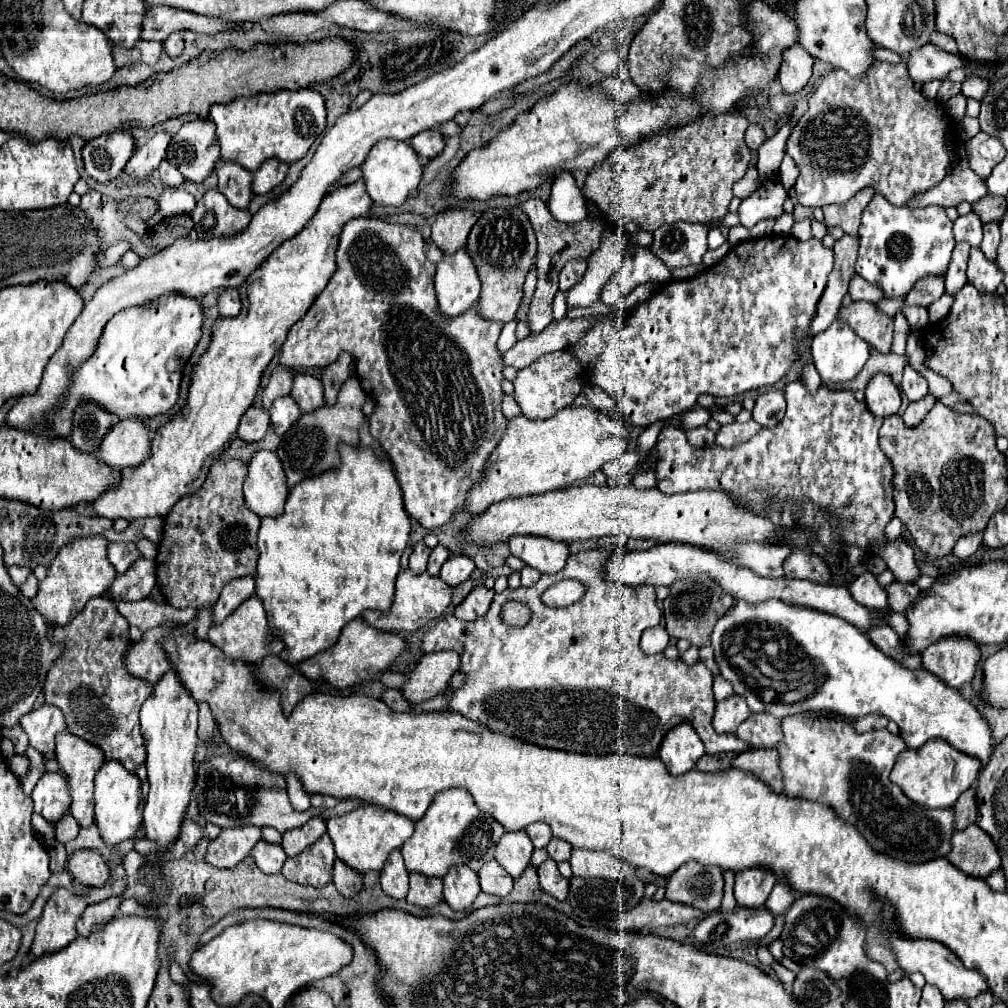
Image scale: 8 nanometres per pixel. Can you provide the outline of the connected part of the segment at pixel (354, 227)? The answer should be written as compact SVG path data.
M353 218L343 226L341 238L339 238L339 246L335 252L335 260L337 260L337 270L331 276L329 284L325 286L325 290L317 296L317 300L313 302L313 306L309 308L309 312L305 314L305 318L301 318L297 324L293 324L293 328L287 334L287 340L283 344L281 350L281 364L301 370L301 368L325 368L329 364L333 364L339 356L341 350L347 350L355 356L356 374L359 374L361 386L363 390L377 402L377 410L373 412L373 416L369 418L369 432L375 440L379 440L379 444L385 448L385 452L391 456L391 462L395 464L395 472L397 472L397 480L401 484L403 490L403 498L405 498L405 508L407 512L421 524L427 528L437 528L443 526L457 508L463 506L465 496L469 492L469 488L483 478L483 468L485 468L485 460L491 454L491 450L499 444L501 434L505 430L505 416L501 414L501 356L497 352L497 338L499 332L503 328L501 322L491 322L491 320L483 320L477 314L477 306L469 308L469 312L457 316L457 318L445 318L439 308L437 308L437 298L433 292L433 264L425 258L425 242L421 238L421 234L413 228L413 226L401 226L401 224L391 224L379 218Z

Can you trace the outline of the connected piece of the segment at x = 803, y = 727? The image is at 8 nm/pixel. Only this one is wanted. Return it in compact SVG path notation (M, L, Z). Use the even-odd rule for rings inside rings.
M795 714L781 720L783 726L783 740L777 744L779 764L783 772L783 786L785 794L791 798L805 798L813 802L825 802L835 808L835 812L847 824L855 826L863 838L867 838L869 846L875 852L881 852L889 858L897 858L909 864L915 862L929 862L933 858L941 858L949 852L949 840L955 832L953 828L953 810L931 810L921 808L907 800L907 796L889 780L891 768L895 758L907 748L901 736L889 734L889 730L877 730L867 734L855 734L853 724L845 718L829 718L817 716L815 720L809 714Z

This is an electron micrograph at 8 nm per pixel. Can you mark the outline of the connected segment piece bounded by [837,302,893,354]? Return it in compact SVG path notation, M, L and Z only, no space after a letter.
M853 302L847 308L839 308L839 320L845 320L857 336L881 354L891 352L893 342L893 318L885 316L871 302Z

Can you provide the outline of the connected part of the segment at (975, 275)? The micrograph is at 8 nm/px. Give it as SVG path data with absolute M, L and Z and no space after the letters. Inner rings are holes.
M971 248L967 280L979 292L993 294L997 290L997 286L1001 284L1001 280L1003 280L1003 272L997 268L995 262L989 262L979 248Z

